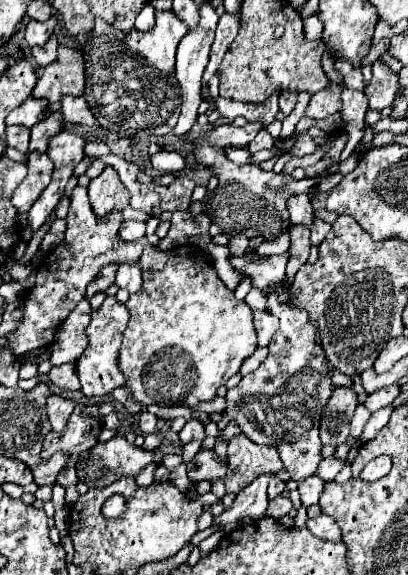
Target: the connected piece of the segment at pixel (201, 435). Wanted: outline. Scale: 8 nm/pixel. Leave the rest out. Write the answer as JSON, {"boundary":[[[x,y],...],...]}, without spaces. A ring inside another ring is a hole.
{"boundary":[[[189,419],[189,421],[185,423],[185,427],[183,427],[177,435],[179,435],[181,443],[189,443],[189,441],[193,441],[193,439],[203,441],[203,439],[205,439],[205,431],[203,431],[201,419]]]}

